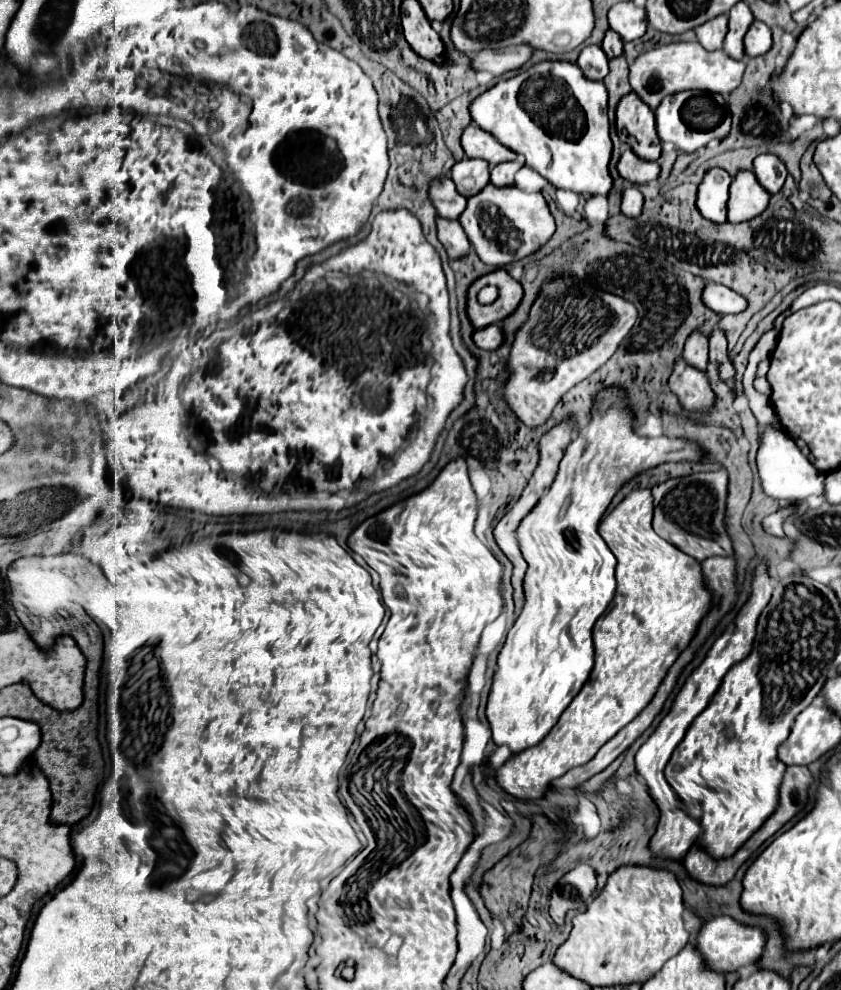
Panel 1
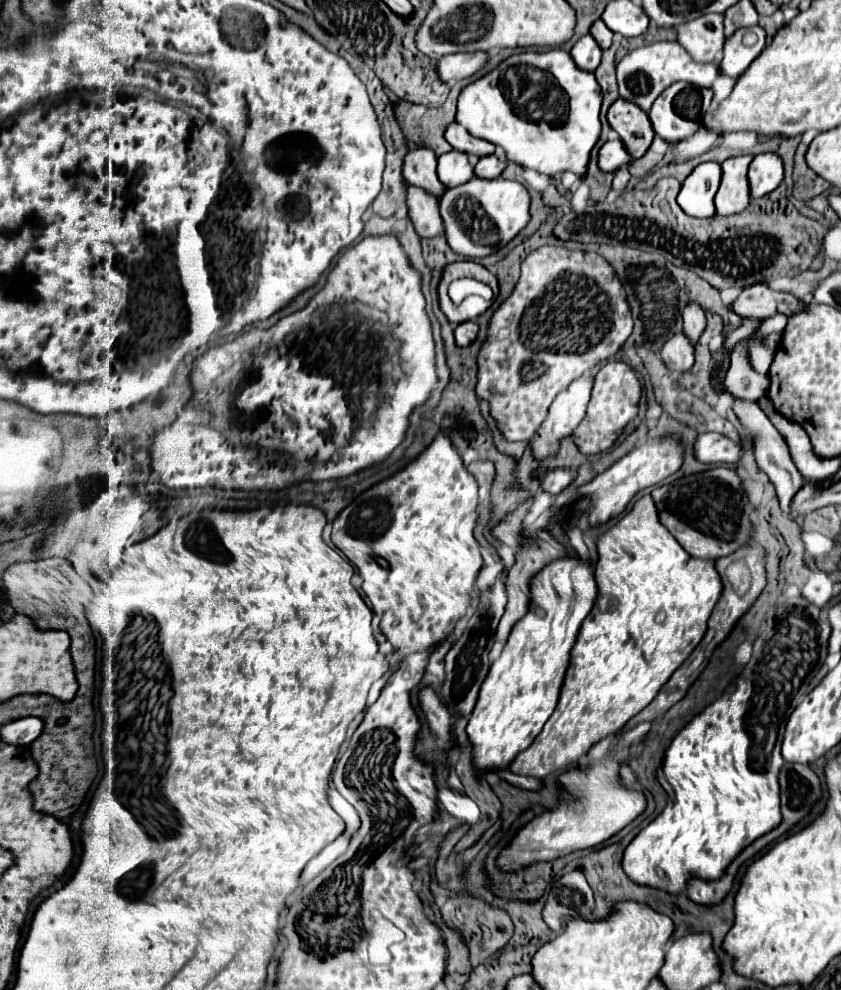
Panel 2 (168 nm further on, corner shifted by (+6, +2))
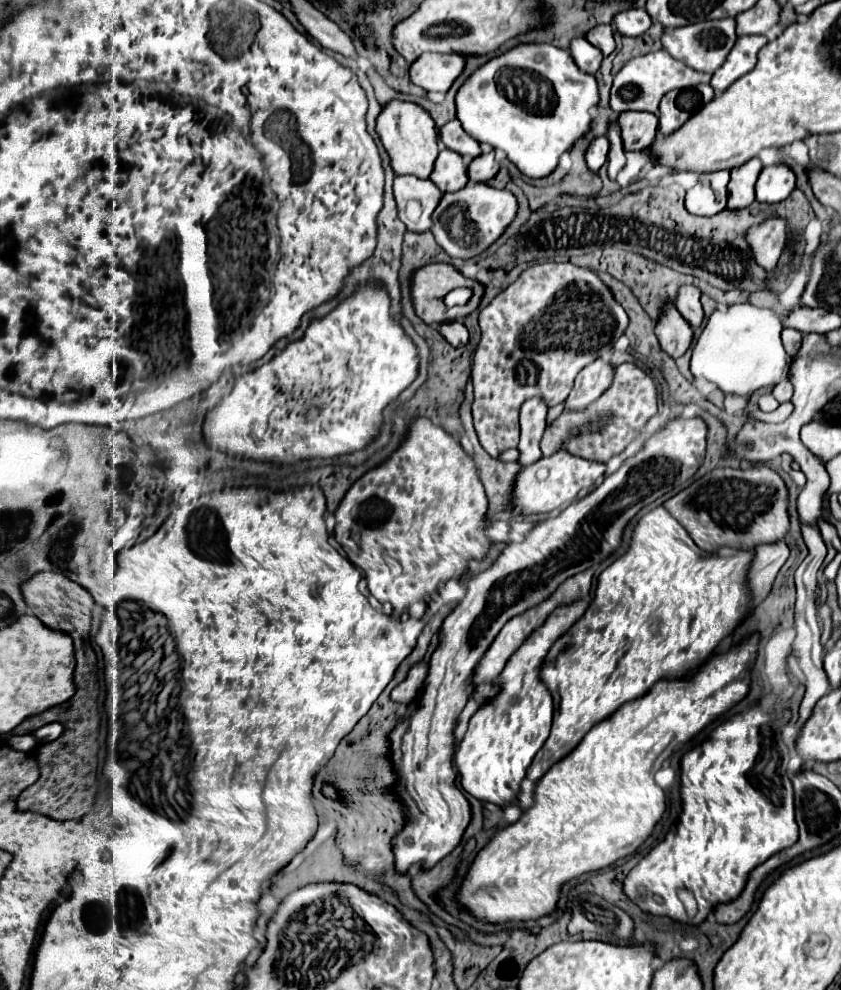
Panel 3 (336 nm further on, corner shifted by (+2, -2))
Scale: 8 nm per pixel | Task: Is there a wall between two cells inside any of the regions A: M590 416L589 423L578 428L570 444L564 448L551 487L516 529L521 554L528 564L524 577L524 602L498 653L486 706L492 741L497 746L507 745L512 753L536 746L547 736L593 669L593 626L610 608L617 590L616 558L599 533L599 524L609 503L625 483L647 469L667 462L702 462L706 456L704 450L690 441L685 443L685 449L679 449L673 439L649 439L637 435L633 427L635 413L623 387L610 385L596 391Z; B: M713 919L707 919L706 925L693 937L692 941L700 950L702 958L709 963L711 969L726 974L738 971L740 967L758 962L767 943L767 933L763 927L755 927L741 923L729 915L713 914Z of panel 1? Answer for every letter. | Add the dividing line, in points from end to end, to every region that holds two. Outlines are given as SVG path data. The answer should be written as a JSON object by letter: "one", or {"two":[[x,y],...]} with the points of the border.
{"A":"one","B":"one"}

